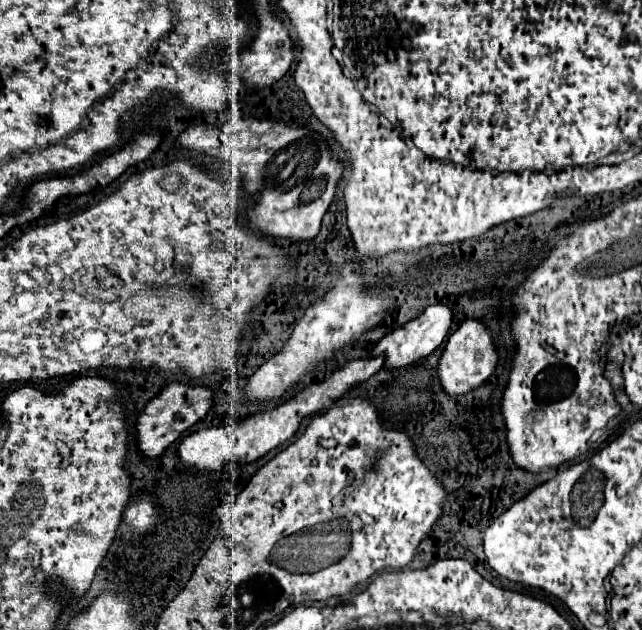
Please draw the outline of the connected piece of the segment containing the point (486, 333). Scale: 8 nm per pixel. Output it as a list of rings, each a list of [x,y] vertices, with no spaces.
[[[464,320],[460,328],[448,338],[438,362],[438,378],[448,394],[466,394],[486,382],[498,364],[498,348],[488,326],[482,320]]]

